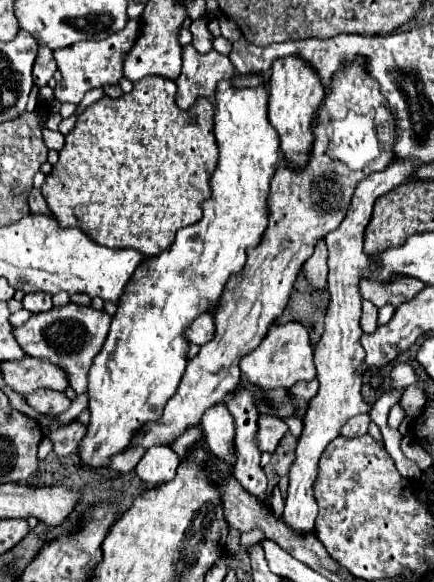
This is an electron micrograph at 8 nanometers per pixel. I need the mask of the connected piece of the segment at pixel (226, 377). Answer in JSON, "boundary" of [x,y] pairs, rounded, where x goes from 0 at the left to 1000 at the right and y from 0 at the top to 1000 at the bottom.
{"boundary":[[[823,101],[823,108],[804,108],[804,119],[781,122],[767,139],[763,139],[763,156],[749,167],[744,180],[730,191],[726,201],[726,246],[721,246],[721,263],[703,290],[671,290],[661,280],[647,280],[629,311],[624,311],[624,332],[620,332],[620,383],[611,393],[611,407],[601,407],[601,418],[569,435],[569,448],[560,455],[560,466],[528,476],[518,500],[509,507],[509,527],[495,534],[495,579],[463,596],[463,603],[435,620],[417,662],[408,675],[385,689],[380,706],[371,713],[371,730],[353,734],[348,741],[325,741],[306,754],[311,765],[329,765],[334,771],[353,765],[389,765],[399,754],[408,754],[426,737],[459,730],[463,713],[491,699],[495,692],[514,689],[528,675],[537,675],[555,655],[555,637],[551,637],[551,620],[592,596],[592,586],[601,586],[615,576],[615,565],[624,555],[652,538],[680,476],[694,462],[694,455],[712,445],[712,438],[726,428],[726,418],[749,407],[758,397],[772,397],[786,380],[795,376],[804,345],[813,338],[813,328],[827,311],[836,311],[850,297],[887,290],[901,273],[906,273],[906,249],[882,249],[878,239],[910,239],[910,208],[906,194],[896,187],[896,177],[873,156],[873,143],[859,139],[841,119],[836,105]]]}

